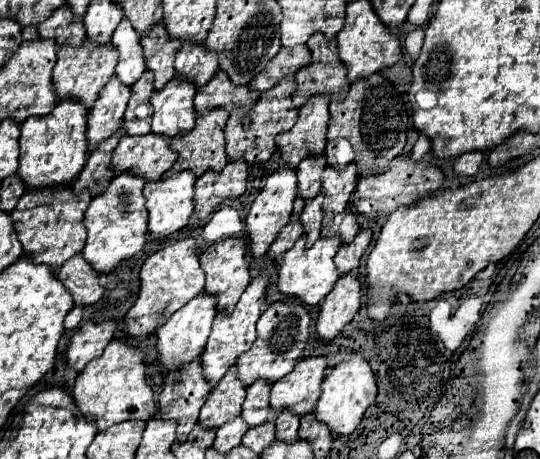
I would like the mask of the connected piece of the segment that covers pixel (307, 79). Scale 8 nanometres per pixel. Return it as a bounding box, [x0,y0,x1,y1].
[291,33,347,109]

